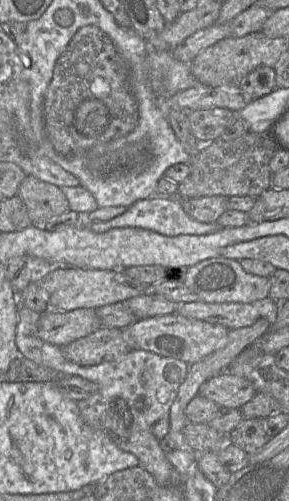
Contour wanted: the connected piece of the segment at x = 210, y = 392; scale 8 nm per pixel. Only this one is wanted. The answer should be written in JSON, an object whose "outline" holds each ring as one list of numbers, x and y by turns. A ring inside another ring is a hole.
{"outline":[[226,371,203,384,199,394,214,401,221,409,240,409,253,399,257,390,248,379]]}

